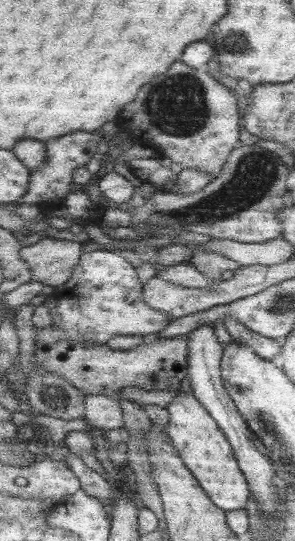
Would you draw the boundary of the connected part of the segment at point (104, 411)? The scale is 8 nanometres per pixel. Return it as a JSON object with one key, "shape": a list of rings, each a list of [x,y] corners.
{"shape":[[[88,395],[84,399],[84,419],[90,427],[98,427],[104,431],[112,431],[124,425],[122,409],[116,397],[106,397],[106,395]]]}

